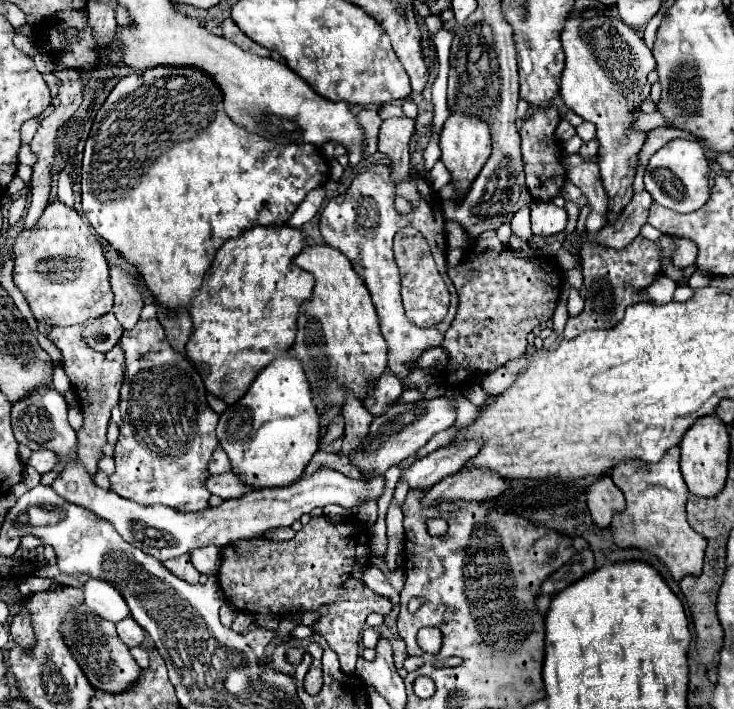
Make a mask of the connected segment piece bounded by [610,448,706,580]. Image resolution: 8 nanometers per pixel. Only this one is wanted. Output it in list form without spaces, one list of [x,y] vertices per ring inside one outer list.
[[[670,448],[656,464],[646,464],[642,460],[624,460],[610,472],[614,484],[624,492],[626,498],[624,512],[616,512],[612,518],[616,544],[622,548],[638,546],[650,550],[668,566],[674,580],[680,580],[686,574],[700,574],[706,550],[706,540],[694,532],[686,520],[688,488],[680,474],[678,460],[680,450]]]

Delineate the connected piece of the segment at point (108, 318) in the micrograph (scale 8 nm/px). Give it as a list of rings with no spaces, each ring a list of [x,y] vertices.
[[[112,312],[88,320],[84,326],[84,340],[98,352],[108,352],[122,336],[124,328],[118,324],[116,316]]]

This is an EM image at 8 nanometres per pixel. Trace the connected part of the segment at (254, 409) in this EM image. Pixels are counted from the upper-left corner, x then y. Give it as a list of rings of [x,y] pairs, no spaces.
[[[292,348],[278,352],[276,360],[272,360],[272,364],[268,364],[256,376],[256,380],[250,384],[248,392],[236,404],[228,406],[220,414],[216,434],[218,434],[220,446],[232,460],[232,472],[244,476],[242,480],[246,480],[246,484],[250,484],[254,488],[288,486],[302,474],[302,470],[306,468],[306,464],[312,460],[314,452],[318,450],[320,414],[312,402],[312,388],[310,388],[310,382],[306,380],[304,366],[292,354]]]

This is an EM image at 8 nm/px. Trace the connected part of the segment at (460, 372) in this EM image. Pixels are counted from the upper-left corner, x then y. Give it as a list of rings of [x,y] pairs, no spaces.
[[[496,230],[482,232],[482,236],[474,240],[474,246],[466,252],[462,262],[456,268],[448,268],[448,276],[454,282],[460,298],[456,318],[450,324],[440,344],[440,348],[448,354],[448,364],[442,374],[446,382],[452,386],[458,386],[458,382],[468,380],[470,376],[490,374],[496,368],[504,366],[506,362],[522,358],[528,348],[526,336],[530,334],[530,330],[552,318],[562,284],[562,274],[556,264],[552,264],[546,258],[536,258],[536,260],[522,258],[520,250],[514,250],[498,240]]]

